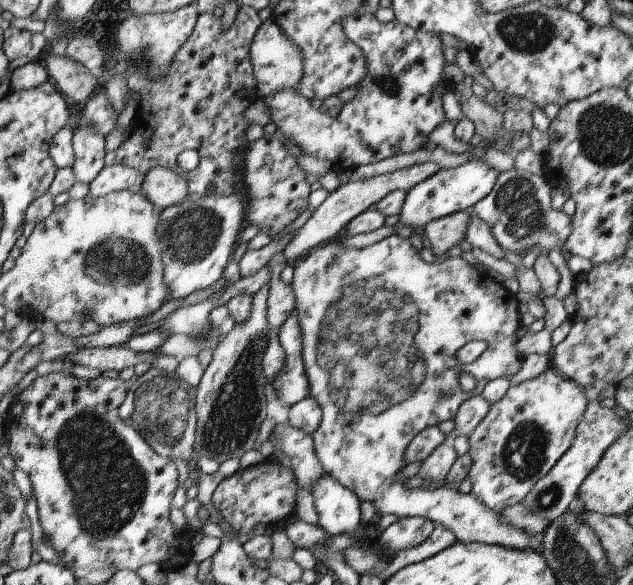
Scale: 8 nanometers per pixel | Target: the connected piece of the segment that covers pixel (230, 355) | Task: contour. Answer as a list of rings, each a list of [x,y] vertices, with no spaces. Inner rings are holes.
[[[268,284],[251,294],[252,307],[244,323],[234,327],[212,350],[212,357],[195,387],[196,427],[194,431],[195,457],[208,457],[219,464],[228,459],[240,459],[252,450],[260,423],[266,416],[266,402],[270,398],[262,373],[261,359],[270,330],[266,321]]]

